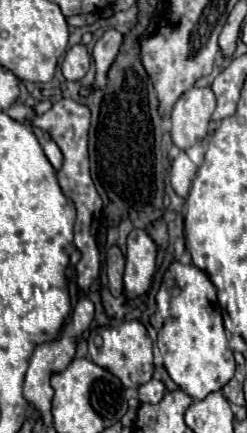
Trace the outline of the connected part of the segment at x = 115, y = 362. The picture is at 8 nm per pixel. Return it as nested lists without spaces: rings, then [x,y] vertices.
[[[126,321],[118,327],[110,327],[110,329],[102,329],[102,349],[94,349],[94,345],[90,345],[90,357],[96,365],[104,367],[106,371],[110,371],[112,375],[116,375],[124,387],[128,389],[138,389],[140,385],[148,383],[152,379],[154,373],[154,357],[152,357],[152,339],[146,333],[146,327],[140,321]]]

